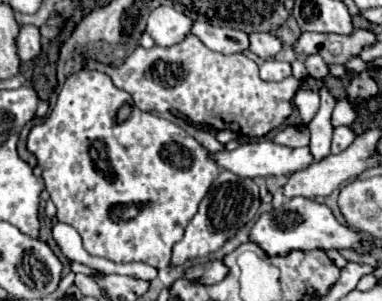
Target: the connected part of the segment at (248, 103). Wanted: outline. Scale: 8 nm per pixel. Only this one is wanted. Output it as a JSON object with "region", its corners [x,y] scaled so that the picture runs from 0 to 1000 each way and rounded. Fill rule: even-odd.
{"region":[[[487,120],[476,140],[440,153],[440,159],[403,153],[393,166],[377,166],[361,153],[346,173],[346,186],[335,186],[325,199],[325,213],[314,226],[288,226],[288,219],[251,213],[251,206],[230,206],[225,226],[236,226],[236,233],[257,226],[257,233],[277,239],[309,292],[330,299],[351,326],[351,339],[366,365],[382,365],[382,372],[461,365],[461,372],[482,379],[503,412],[555,419],[560,432],[597,425],[618,445],[665,452],[665,458],[686,458],[707,432],[717,432],[749,405],[749,392],[770,365],[770,312],[785,292],[785,272],[770,252],[759,252],[738,272],[691,272],[675,252],[675,219],[649,186],[560,173],[560,166],[529,153],[529,140],[518,140],[518,126],[508,126],[508,120]]]}

